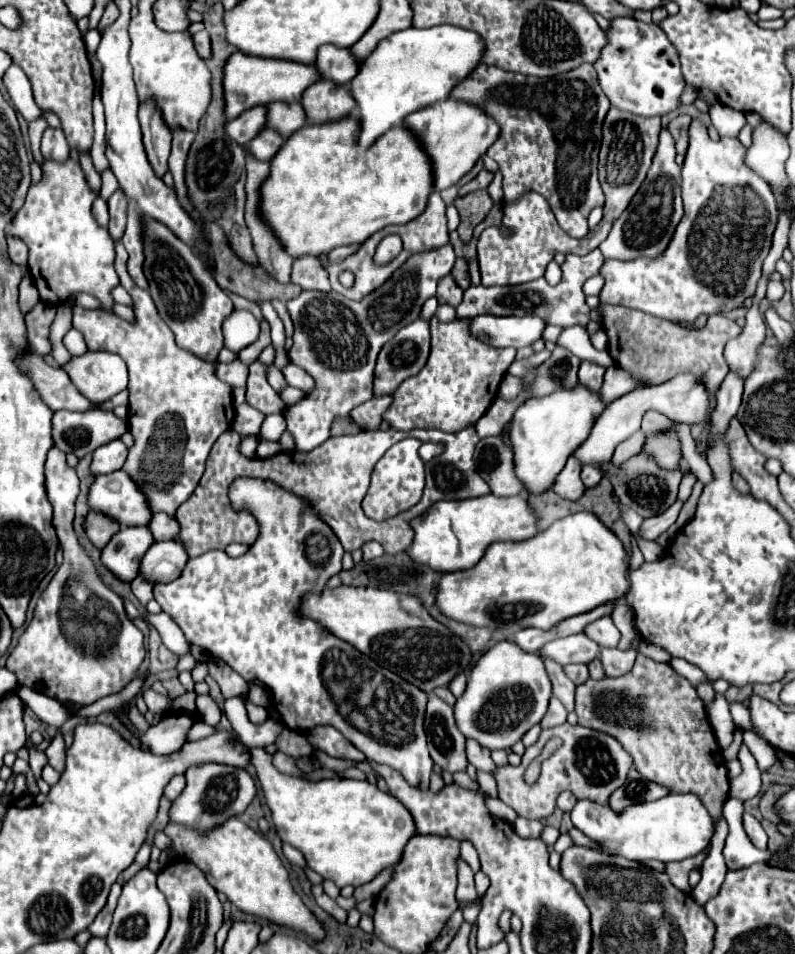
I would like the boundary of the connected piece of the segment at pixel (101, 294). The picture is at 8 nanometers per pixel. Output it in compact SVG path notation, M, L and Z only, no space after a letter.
M45 159L41 163L41 171L43 171L41 181L33 183L29 187L25 205L21 211L17 211L17 215L9 227L9 235L19 237L29 247L29 271L39 289L41 301L45 301L49 305L61 305L73 293L89 293L101 301L103 309L111 311L111 307L113 307L111 289L115 289L119 285L119 277L113 267L115 243L109 237L108 230L101 229L97 225L97 221L93 219L92 205L97 192L89 187L81 165L73 159L67 159L65 163Z

